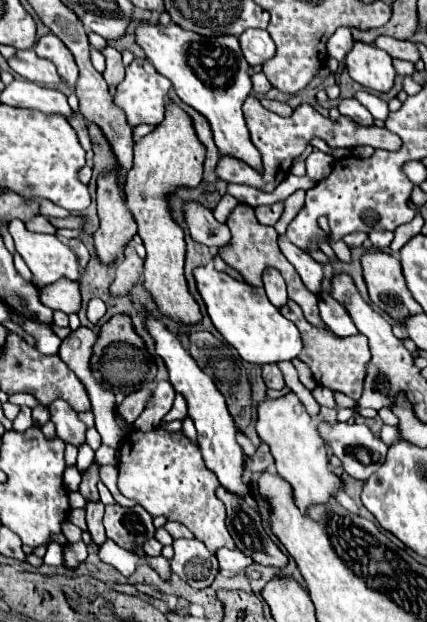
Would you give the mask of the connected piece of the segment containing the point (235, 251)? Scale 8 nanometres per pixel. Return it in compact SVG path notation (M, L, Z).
M238 204L238 206L232 210L232 214L230 214L230 218L228 218L226 224L228 224L230 232L232 232L232 246L226 246L226 250L220 250L218 254L220 254L234 270L238 270L238 272L242 274L244 282L250 284L250 286L262 286L262 278L260 278L260 276L262 276L264 268L270 268L270 266L276 268L276 270L284 276L284 282L286 282L286 286L288 286L288 298L294 300L294 302L302 308L302 312L304 312L304 316L308 318L308 322L312 322L314 326L326 328L324 322L320 320L320 314L318 314L318 298L316 298L316 294L312 294L310 290L306 290L306 286L300 282L300 276L296 274L294 266L292 266L292 264L286 260L286 256L280 252L276 230L274 230L272 226L262 226L262 224L254 218L254 208L250 208L248 204Z

